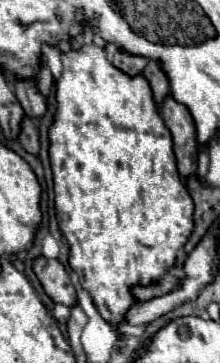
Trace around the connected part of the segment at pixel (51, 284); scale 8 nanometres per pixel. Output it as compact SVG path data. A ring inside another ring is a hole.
M36 258L34 262L34 272L40 280L40 284L44 286L46 294L56 302L56 304L64 304L68 308L76 306L78 298L76 298L76 290L70 282L70 276L66 272L66 268L58 262L58 260L48 260L48 258Z

